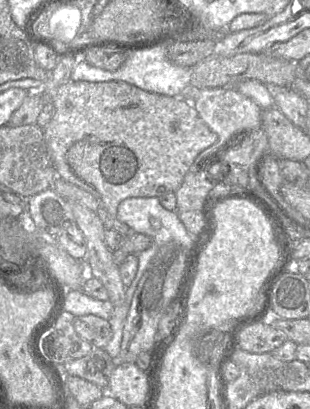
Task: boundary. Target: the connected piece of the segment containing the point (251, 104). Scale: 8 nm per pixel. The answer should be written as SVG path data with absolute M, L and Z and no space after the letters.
M190 84L185 88L189 100L206 125L217 134L218 140L210 147L203 150L195 158L190 169L197 169L205 164L210 165L210 159L216 155L229 140L246 131L262 127L262 108L249 97L240 93L235 87L196 88Z

